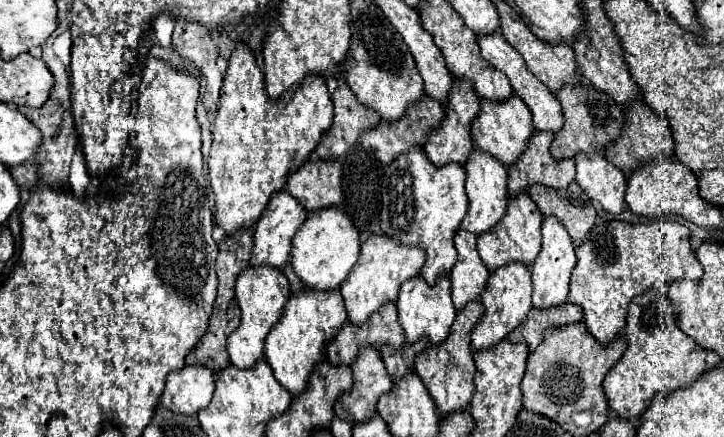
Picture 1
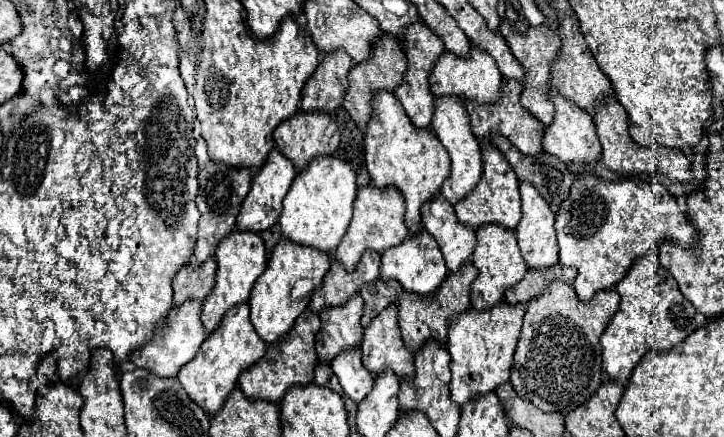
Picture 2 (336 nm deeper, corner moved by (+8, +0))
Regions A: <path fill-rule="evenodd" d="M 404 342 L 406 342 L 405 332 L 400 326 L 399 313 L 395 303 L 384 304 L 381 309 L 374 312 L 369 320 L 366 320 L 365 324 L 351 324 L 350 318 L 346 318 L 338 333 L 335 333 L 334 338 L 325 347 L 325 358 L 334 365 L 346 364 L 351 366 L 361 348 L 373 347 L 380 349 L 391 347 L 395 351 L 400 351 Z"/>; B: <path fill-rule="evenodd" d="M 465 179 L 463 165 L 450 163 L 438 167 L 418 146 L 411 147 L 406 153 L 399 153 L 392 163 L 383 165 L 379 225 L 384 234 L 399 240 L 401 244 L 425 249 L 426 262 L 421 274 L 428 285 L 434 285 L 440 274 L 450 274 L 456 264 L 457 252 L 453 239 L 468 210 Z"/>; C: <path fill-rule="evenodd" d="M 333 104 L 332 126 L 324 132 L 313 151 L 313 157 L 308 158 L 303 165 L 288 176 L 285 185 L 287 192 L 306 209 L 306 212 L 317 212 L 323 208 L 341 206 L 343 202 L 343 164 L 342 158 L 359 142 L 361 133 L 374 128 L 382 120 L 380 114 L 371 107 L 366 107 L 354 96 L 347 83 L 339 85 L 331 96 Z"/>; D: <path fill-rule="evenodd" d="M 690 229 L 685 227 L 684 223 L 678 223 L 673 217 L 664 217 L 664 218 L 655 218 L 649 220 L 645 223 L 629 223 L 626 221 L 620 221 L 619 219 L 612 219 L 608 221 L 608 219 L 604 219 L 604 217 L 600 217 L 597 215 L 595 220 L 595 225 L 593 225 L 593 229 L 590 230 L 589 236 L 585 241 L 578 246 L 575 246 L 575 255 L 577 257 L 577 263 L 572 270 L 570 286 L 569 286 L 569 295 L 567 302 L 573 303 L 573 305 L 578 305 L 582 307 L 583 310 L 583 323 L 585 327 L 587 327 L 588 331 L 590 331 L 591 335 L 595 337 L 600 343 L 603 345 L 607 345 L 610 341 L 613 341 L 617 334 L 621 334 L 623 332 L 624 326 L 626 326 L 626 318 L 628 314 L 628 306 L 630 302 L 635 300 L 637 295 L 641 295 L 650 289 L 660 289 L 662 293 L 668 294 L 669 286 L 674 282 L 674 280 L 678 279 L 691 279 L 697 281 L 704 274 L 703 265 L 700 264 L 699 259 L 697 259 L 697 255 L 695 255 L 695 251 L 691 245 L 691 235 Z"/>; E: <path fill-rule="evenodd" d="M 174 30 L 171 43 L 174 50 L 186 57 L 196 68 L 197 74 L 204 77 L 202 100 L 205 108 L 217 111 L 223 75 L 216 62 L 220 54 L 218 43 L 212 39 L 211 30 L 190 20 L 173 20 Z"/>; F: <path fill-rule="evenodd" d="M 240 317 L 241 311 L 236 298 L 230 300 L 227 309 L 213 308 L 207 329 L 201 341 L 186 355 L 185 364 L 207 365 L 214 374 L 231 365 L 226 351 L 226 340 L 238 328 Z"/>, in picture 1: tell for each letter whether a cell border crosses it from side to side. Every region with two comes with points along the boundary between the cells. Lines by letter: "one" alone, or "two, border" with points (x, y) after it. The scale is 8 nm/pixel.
A: one
B: one
C: two, border (313, 157), (317, 159), (338, 157), (341, 159)
D: one
E: one
F: one

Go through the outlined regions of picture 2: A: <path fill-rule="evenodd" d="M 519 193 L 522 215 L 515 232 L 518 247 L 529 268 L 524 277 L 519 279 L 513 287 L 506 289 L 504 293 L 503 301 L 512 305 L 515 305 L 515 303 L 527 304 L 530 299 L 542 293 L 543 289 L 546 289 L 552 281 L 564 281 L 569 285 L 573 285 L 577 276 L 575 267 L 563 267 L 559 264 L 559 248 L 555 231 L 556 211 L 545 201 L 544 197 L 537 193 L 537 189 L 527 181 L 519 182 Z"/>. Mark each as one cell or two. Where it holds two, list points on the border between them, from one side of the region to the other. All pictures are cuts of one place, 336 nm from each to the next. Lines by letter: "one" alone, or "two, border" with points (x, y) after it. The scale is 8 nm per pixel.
A: two, border (558, 264), (552, 264), (543, 268), (529, 268)

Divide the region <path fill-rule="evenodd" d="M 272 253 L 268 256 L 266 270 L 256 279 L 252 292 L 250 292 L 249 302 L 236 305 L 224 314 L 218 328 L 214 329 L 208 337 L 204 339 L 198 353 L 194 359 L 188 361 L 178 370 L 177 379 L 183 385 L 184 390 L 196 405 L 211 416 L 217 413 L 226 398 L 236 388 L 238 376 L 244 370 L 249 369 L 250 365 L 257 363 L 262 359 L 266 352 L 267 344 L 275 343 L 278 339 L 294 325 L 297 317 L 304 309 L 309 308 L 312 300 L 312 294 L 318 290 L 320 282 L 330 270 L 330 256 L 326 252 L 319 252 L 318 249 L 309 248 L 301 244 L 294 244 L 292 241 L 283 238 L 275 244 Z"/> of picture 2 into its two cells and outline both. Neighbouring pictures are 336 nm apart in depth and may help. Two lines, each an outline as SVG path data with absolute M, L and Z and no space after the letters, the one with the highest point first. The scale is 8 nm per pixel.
M283 238L275 244L268 256L266 270L256 279L250 292L250 317L256 332L267 344L275 343L294 325L304 309L309 308L312 294L330 270L330 256L326 252L309 248Z
M249 302L236 305L224 314L218 328L204 339L194 359L178 370L177 379L196 405L211 416L217 413L236 388L238 376L262 359L267 343L256 332L250 317Z

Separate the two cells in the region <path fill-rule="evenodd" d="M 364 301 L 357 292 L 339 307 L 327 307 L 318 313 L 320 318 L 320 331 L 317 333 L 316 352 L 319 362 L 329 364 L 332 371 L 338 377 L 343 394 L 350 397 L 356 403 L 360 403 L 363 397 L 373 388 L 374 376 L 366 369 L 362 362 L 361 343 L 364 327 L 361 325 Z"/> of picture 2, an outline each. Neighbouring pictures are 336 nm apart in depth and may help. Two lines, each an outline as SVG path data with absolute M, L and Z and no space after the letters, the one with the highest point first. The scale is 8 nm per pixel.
M357 292L339 307L327 307L318 313L320 331L316 352L319 362L330 364L338 353L361 346L364 327L361 325L364 301Z
M361 346L346 349L338 353L329 366L338 377L343 394L350 397L356 403L360 403L363 397L373 388L374 376L366 369L362 362Z

